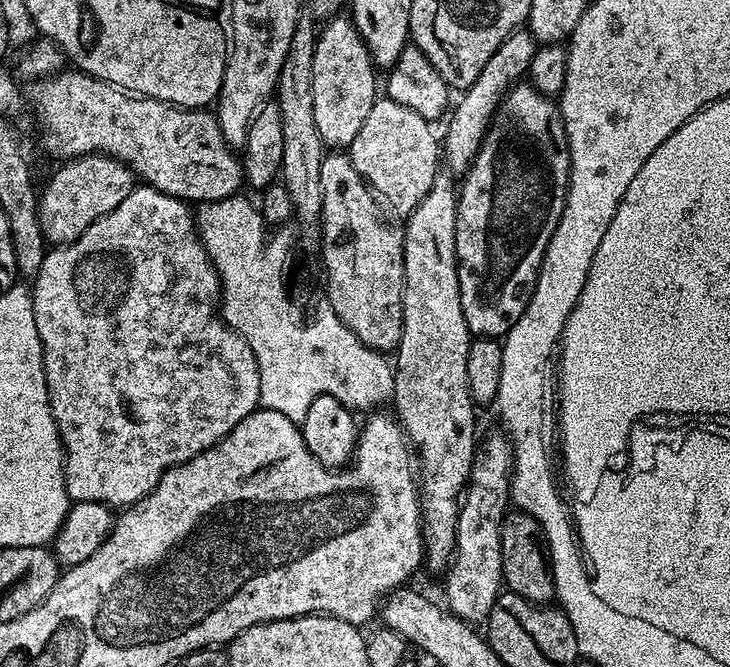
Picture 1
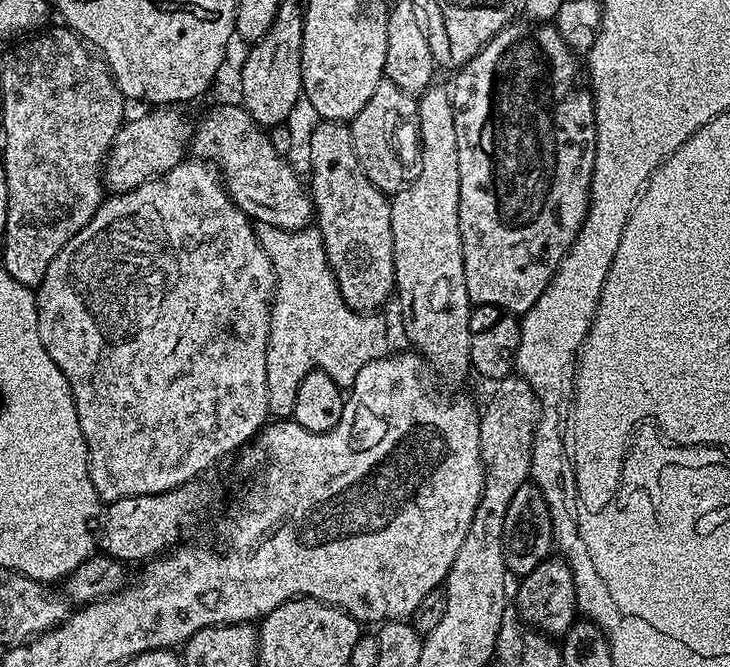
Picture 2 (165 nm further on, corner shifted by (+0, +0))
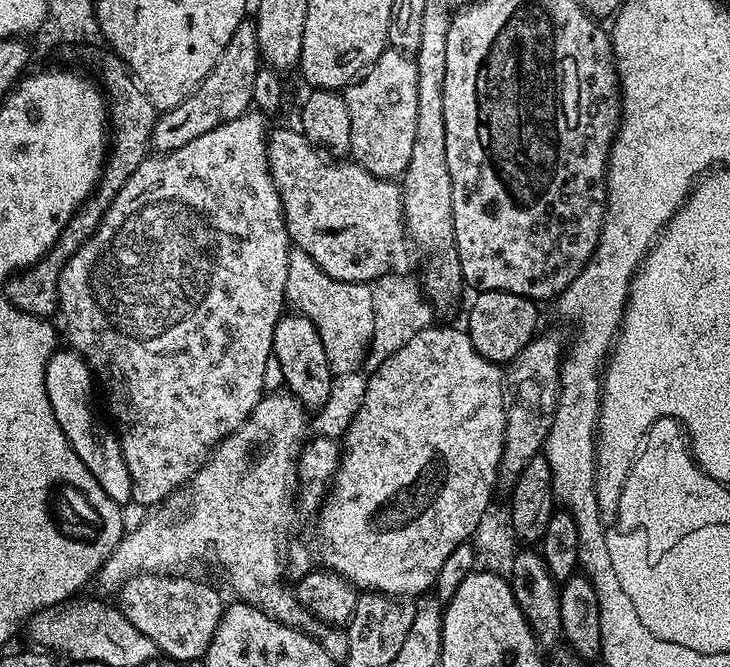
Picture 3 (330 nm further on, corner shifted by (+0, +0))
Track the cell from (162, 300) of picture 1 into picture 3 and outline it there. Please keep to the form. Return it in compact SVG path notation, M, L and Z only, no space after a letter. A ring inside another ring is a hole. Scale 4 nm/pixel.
M249 110L249 111L247 111L247 112L245 112L245 114L244 114L244 115L243 115L243 116L240 116L240 117L238 117L238 118L234 118L234 120L233 120L233 121L228 121L228 122L226 122L226 123L225 123L225 124L220 124L220 125L219 125L219 126L217 126L217 128L216 128L216 129L214 129L214 130L209 130L209 131L207 131L207 132L206 132L206 134L203 134L203 135L199 135L199 137L198 137L198 138L195 138L195 139L194 139L194 142L189 142L189 143L187 143L187 144L186 144L186 146L181 146L181 147L179 147L179 148L177 148L177 149L176 149L176 150L174 150L174 151L173 151L173 152L165 152L165 153L163 153L163 154L152 154L152 155L149 155L149 157L148 157L148 159L147 159L147 160L143 160L143 162L141 162L141 164L140 164L140 165L139 165L139 166L138 166L138 170L134 170L134 174L130 174L130 178L129 178L129 179L128 179L128 181L127 181L127 182L126 182L126 186L122 186L122 190L118 190L118 198L114 198L114 202L113 202L113 203L112 203L112 205L111 205L111 206L109 206L109 208L108 208L108 209L107 209L107 210L106 210L106 214L105 214L105 215L104 215L104 217L103 217L103 218L102 218L102 222L101 222L101 223L100 223L100 225L99 225L99 226L98 226L98 230L97 230L97 231L96 231L96 233L95 233L95 234L93 234L93 236L92 236L92 237L90 237L90 238L89 238L89 239L88 239L88 241L87 241L87 242L86 242L86 243L84 243L84 244L83 244L83 245L82 245L82 247L80 247L80 248L79 248L79 249L78 249L78 251L77 251L77 252L76 252L76 253L74 253L74 254L73 254L73 256L71 256L71 257L70 257L70 259L68 259L68 261L67 261L67 262L66 262L66 266L65 266L65 267L64 267L64 269L63 269L63 270L62 270L62 274L61 274L61 275L60 275L60 281L59 281L59 282L58 282L58 306L57 306L57 307L56 307L56 315L55 315L55 317L54 317L54 323L55 323L55 325L56 325L56 331L57 331L57 333L59 333L59 335L60 335L60 336L61 336L61 337L62 337L62 340L63 340L63 343L64 343L64 340L65 340L65 342L66 342L66 343L68 343L68 344L65 344L65 345L67 345L67 347L68 347L68 348L69 348L69 349L71 349L71 351L74 351L74 352L76 352L76 353L77 353L77 354L78 354L78 355L80 355L80 356L83 356L83 357L84 357L84 360L85 360L85 361L86 361L86 363L88 363L88 367L89 367L89 368L91 368L91 369L92 369L92 375L93 375L93 377L95 377L95 379L96 379L96 380L97 380L97 381L98 381L98 384L99 384L99 387L100 387L100 384L101 384L101 386L102 386L102 387L104 387L104 396L105 396L105 398L106 398L106 399L108 399L108 412L109 412L109 414L110 414L110 415L112 415L112 416L113 416L113 418L114 418L114 419L116 419L116 420L117 420L117 422L118 422L118 423L120 423L120 424L124 424L124 429L122 429L122 430L121 430L121 429L119 429L119 432L118 432L118 439L119 439L119 442L120 442L120 449L121 449L121 450L122 450L122 454L123 454L123 455L124 455L124 457L125 457L125 458L126 458L126 470L130 470L130 482L131 482L131 483L132 483L132 500L133 500L133 501L135 501L135 503L137 503L137 502L138 502L138 503L140 503L140 504L148 504L148 505L147 505L147 506L159 506L159 505L161 505L161 504L163 504L163 503L164 503L164 501L165 501L165 500L167 500L167 499L168 499L168 497L169 497L169 496L171 496L171 495L172 495L172 493L173 493L173 492L175 492L175 491L176 491L176 489L178 489L178 488L182 488L182 487L184 487L184 485L185 485L185 484L187 484L187 483L188 483L188 481L189 481L189 479L190 479L190 478L191 478L191 476L192 476L192 475L193 475L193 474L195 474L195 473L196 473L196 471L198 471L198 469L200 469L200 468L201 468L201 467L202 467L202 465L204 465L204 462L205 462L205 460L207 460L207 459L208 459L208 457L209 457L209 455L210 455L210 453L211 453L211 451L212 451L212 449L213 449L213 448L215 448L215 447L216 447L216 445L218 445L218 444L220 444L220 443L222 443L222 442L223 442L223 440L225 440L225 438L227 438L227 436L229 436L229 434L231 434L231 433L232 433L232 432L233 432L233 430L234 430L234 429L236 429L236 428L237 428L237 427L238 427L238 426L242 426L242 422L246 422L246 421L247 421L247 420L248 420L248 416L249 416L249 414L251 414L251 412L252 412L252 411L253 411L253 410L254 410L254 406L258 406L258 402L259 402L259 401L260 401L260 397L261 397L261 396L263 396L263 395L265 395L265 392L266 392L266 388L264 388L264 375L266 375L266 374L267 374L267 372L268 372L268 364L269 364L269 368L270 368L270 361L271 361L271 360L272 360L272 359L273 359L273 354L272 354L272 339L273 339L273 338L274 338L274 326L275 326L275 325L276 325L276 323L278 323L278 321L280 321L280 317L281 317L281 315L282 315L282 313L283 313L283 312L284 312L284 311L285 311L285 308L286 308L286 297L285 297L285 295L284 295L284 291L285 291L285 290L286 290L286 278L287 278L287 277L288 277L288 253L289 253L289 251L290 251L290 241L289 241L289 238L288 238L288 231L287 231L287 230L286 230L286 222L285 222L285 221L284 221L284 211L283 211L283 210L282 210L282 206L281 206L281 205L280 205L280 195L279 195L279 194L278 194L278 190L277 190L277 189L276 189L276 187L275 187L275 186L274 186L274 182L273 182L273 181L272 181L272 175L271 175L271 174L270 174L270 170L269 170L269 169L268 169L268 141L267 141L267 138L268 138L268 134L269 134L269 131L270 131L270 125L268 125L268 124L267 124L267 122L266 122L266 121L264 121L264 120L267 120L267 119L266 119L266 116L265 116L265 113L263 113L263 112L261 112L261 111L259 111L259 110Z

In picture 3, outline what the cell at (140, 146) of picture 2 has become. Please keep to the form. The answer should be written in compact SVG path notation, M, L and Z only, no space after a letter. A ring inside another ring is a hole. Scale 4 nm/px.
M246 16L230 36L230 41L222 50L210 74L199 84L194 94L157 117L152 131L152 148L160 154L173 152L189 142L194 142L199 135L216 129L220 124L243 116L253 105L254 83L261 67L257 24L253 17Z

